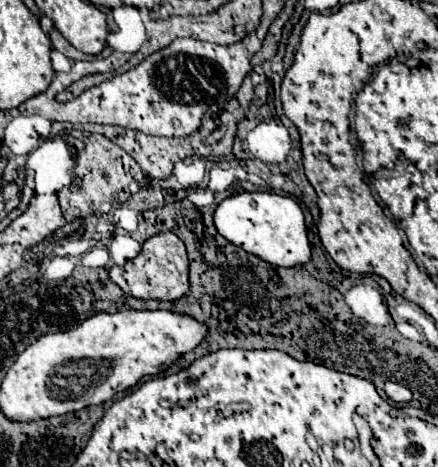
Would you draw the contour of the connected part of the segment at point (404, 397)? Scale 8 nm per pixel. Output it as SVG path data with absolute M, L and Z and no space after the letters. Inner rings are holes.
M387 382L387 384L385 384L385 392L387 392L389 398L393 398L393 400L399 402L399 404L411 400L411 392L409 392L405 386L397 384L397 382Z

